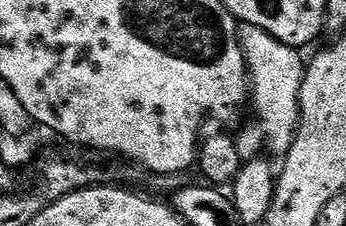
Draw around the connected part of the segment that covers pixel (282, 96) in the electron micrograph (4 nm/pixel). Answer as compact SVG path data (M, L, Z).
M241 23L237 39L241 42L241 48L245 54L245 66L249 73L249 86L251 88L251 107L257 114L257 123L253 123L242 135L236 136L238 147L249 153L257 153L261 147L261 142L265 142L277 157L284 157L289 152L289 146L293 144L293 138L297 136L297 123L301 120L301 86L305 80L306 60L301 60L302 52L296 47L283 45L267 29L259 29L250 23Z

